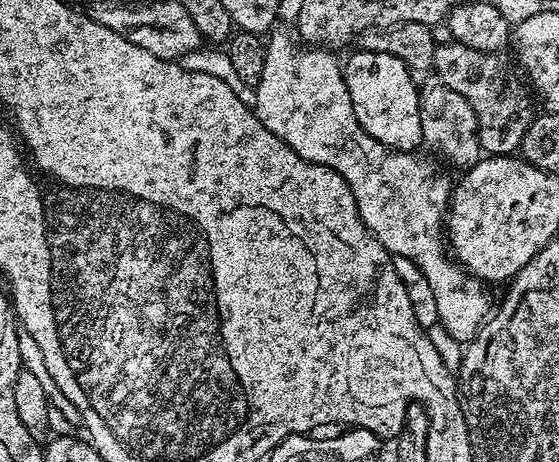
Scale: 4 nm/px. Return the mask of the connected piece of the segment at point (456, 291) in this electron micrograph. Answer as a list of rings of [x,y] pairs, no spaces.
[[[272,34],[266,40],[265,73],[261,73],[261,81],[255,89],[256,117],[279,139],[284,139],[301,157],[311,163],[322,163],[323,166],[336,171],[349,185],[359,210],[361,221],[373,233],[373,237],[392,256],[400,255],[413,261],[425,273],[425,281],[433,289],[433,297],[437,297],[438,326],[447,330],[451,339],[460,345],[466,345],[474,339],[479,328],[487,322],[493,311],[491,299],[486,295],[483,280],[476,279],[467,272],[449,254],[445,246],[445,220],[451,201],[453,179],[450,179],[431,159],[420,153],[409,151],[392,151],[390,147],[381,145],[357,121],[353,113],[353,101],[349,101],[349,89],[343,80],[343,67],[334,59],[330,50],[319,45],[304,45],[290,39],[287,35]]]

